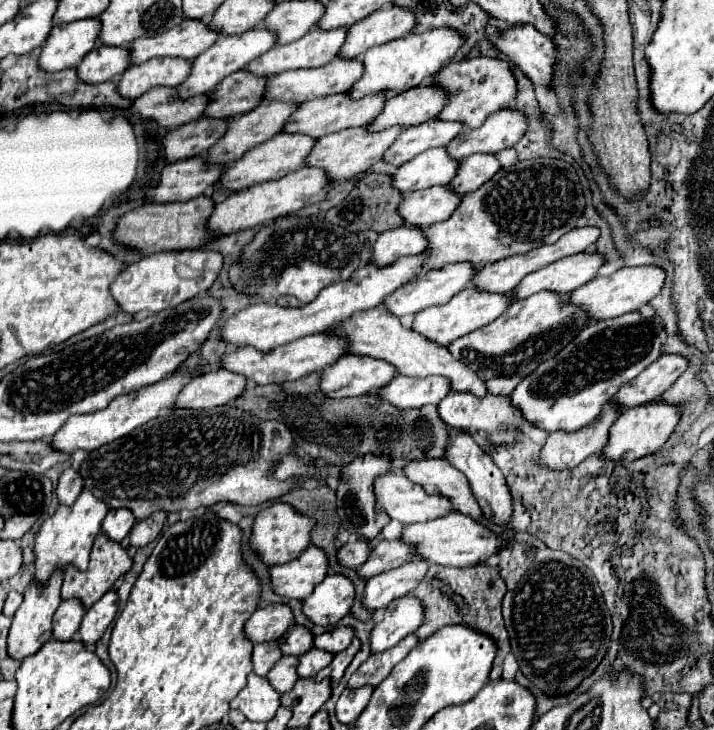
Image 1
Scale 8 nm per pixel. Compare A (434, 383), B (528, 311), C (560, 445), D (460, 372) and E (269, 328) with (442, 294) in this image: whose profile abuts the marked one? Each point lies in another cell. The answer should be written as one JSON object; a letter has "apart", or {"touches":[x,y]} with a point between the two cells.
{"A":"apart","B":"apart","C":"apart","D":{"touches":[394,315]},"E":{"touches":[402,286]}}

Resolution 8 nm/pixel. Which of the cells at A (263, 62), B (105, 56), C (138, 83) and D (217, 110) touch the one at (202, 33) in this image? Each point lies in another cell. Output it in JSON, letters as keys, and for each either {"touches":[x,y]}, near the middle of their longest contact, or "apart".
{"A":"apart","B":{"touches":[131,56]},"C":{"touches":[162,56]},"D":"apart"}

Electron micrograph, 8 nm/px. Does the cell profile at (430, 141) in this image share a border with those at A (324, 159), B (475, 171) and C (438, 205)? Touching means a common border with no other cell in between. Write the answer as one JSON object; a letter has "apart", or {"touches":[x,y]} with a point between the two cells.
{"A":{"touches":[393,143]},"B":"apart","C":"apart"}

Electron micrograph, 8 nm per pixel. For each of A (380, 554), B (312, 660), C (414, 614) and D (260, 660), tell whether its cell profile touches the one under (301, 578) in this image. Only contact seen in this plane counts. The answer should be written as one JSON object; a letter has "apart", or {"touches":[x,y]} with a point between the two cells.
{"A":"apart","B":"apart","C":"apart","D":"apart"}

